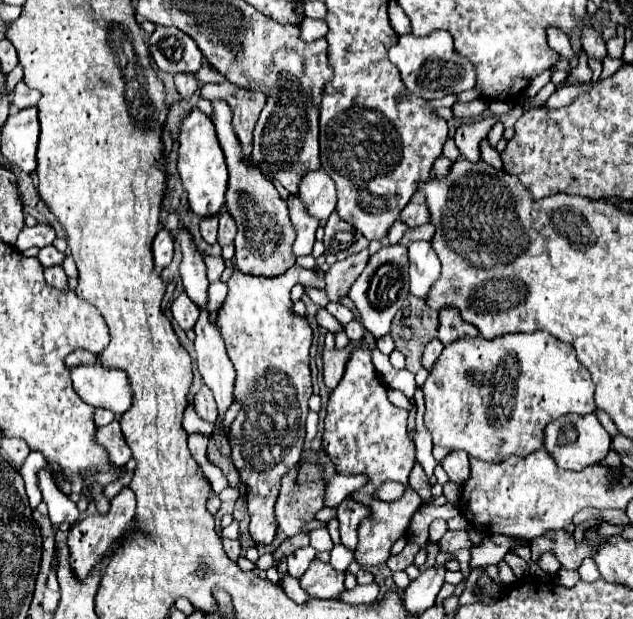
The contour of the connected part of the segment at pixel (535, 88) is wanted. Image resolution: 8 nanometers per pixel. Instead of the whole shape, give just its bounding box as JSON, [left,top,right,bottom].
[526,69,552,97]

